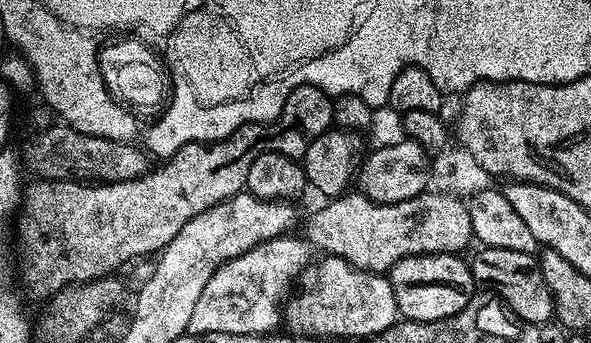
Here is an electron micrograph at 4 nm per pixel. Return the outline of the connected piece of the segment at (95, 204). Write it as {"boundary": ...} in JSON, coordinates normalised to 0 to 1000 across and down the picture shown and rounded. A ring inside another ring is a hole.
{"boundary":[[[511,248],[509,257],[499,259],[494,274],[484,289],[481,327],[475,329],[472,347],[462,350],[459,359],[416,362],[403,376],[398,394],[387,397],[384,405],[369,408],[364,414],[340,414],[308,426],[305,437],[294,446],[293,455],[279,464],[274,484],[262,501],[252,496],[244,510],[235,513],[230,525],[215,525],[213,531],[200,531],[198,536],[171,534],[168,542],[157,542],[149,531],[134,525],[64,525],[56,522],[54,539],[39,551],[37,569],[30,586],[32,627],[27,641],[27,700],[34,708],[34,735],[41,746],[49,746],[54,761],[47,770],[47,784],[41,793],[41,816],[47,825],[47,840],[58,860],[66,869],[80,869],[115,840],[120,828],[142,828],[149,816],[166,816],[184,802],[188,781],[203,781],[215,758],[230,758],[235,746],[250,746],[255,735],[271,741],[277,723],[296,694],[296,685],[308,671],[308,659],[315,647],[321,647],[330,627],[342,624],[343,615],[355,612],[364,595],[389,580],[391,571],[403,569],[415,557],[420,534],[420,510],[423,507],[423,484],[430,472],[430,461],[437,461],[437,449],[445,443],[469,443],[470,449],[484,449],[496,461],[511,461],[518,449],[518,437],[525,426],[525,414],[531,414],[531,402],[538,402],[545,388],[555,382],[565,362],[565,292],[555,271],[540,259],[531,248]]]}

